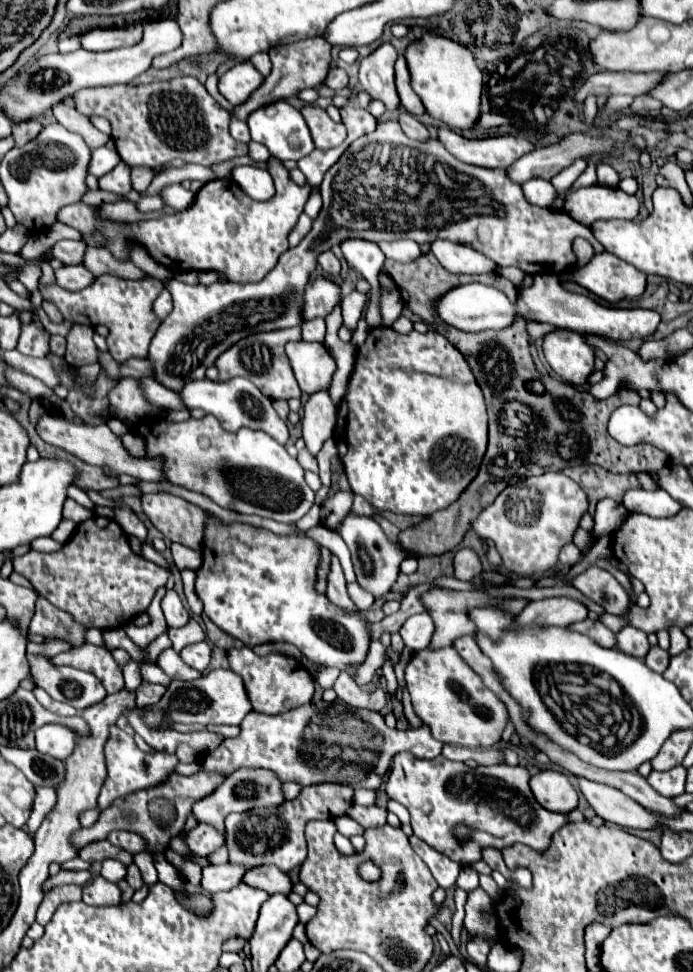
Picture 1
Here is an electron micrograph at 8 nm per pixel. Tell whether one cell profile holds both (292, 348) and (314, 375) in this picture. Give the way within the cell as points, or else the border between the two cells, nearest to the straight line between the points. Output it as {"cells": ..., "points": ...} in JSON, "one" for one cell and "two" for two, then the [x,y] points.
{"cells":"one","points":[[303,362]]}

